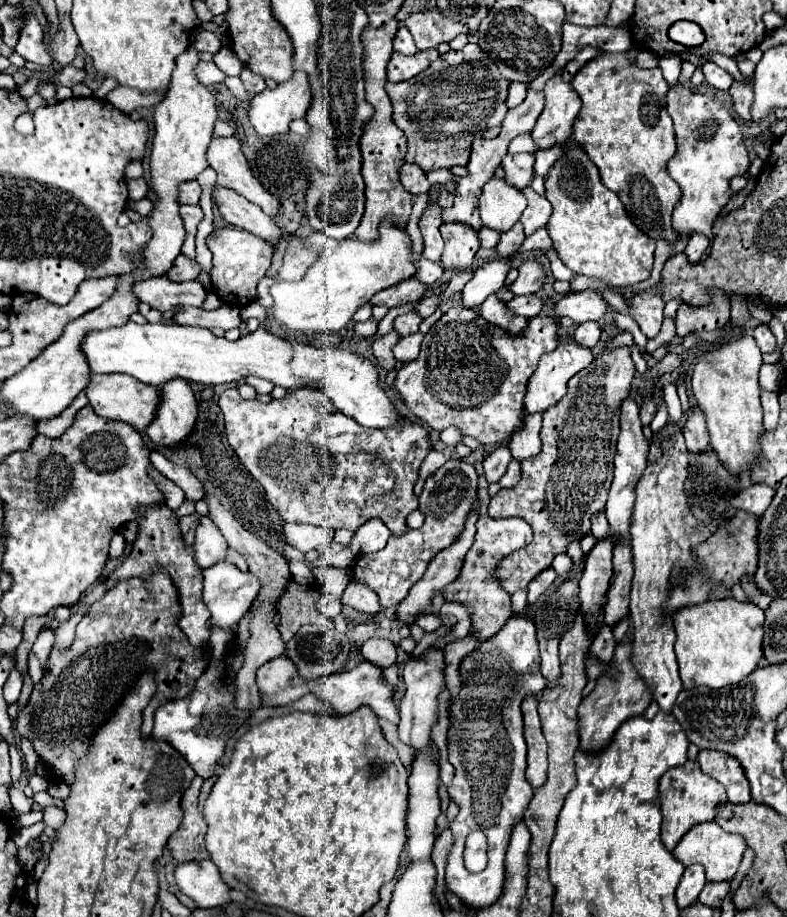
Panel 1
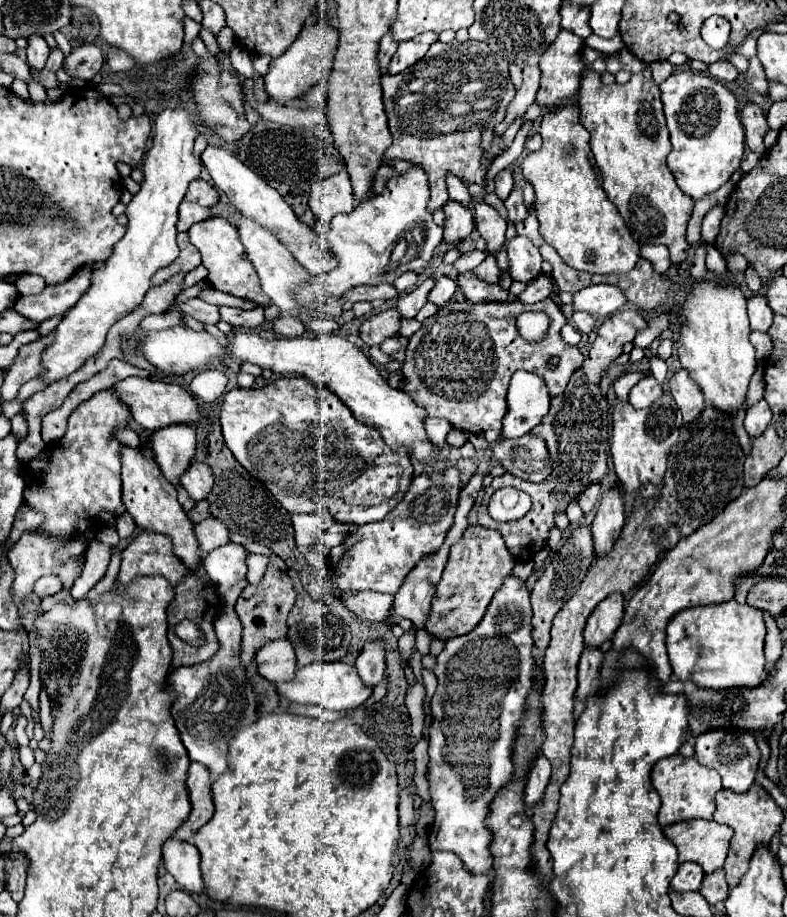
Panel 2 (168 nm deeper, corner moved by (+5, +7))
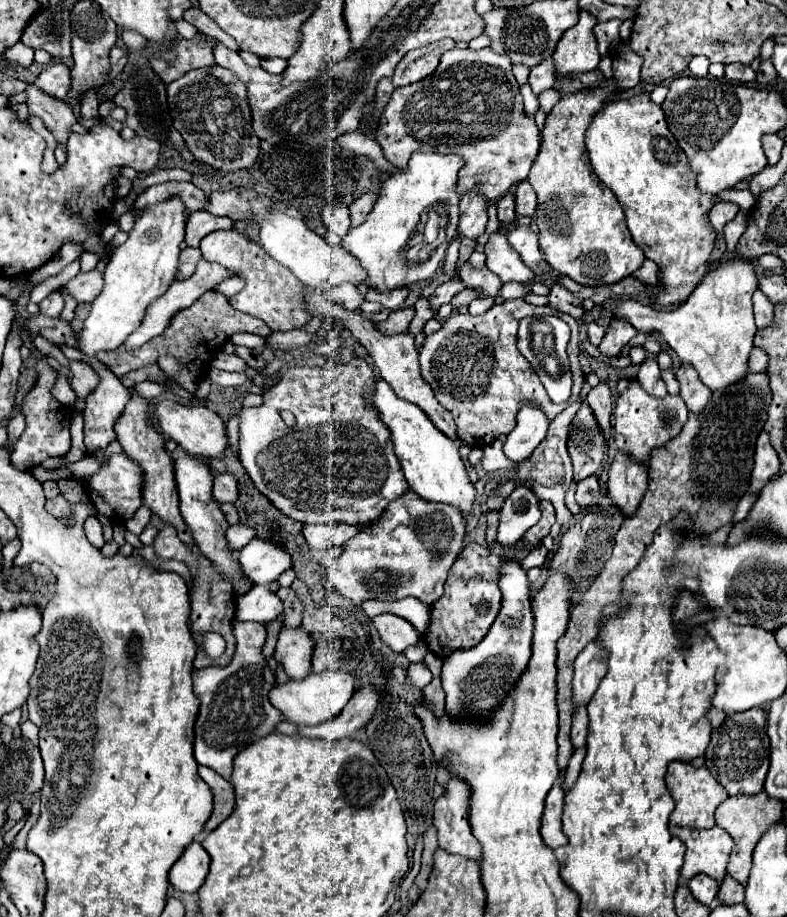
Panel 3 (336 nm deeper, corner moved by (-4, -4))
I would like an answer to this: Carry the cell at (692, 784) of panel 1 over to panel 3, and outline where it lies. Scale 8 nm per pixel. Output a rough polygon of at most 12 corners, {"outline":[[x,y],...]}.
{"outline":[[673,761],[671,825],[715,827],[729,795],[705,769]]}

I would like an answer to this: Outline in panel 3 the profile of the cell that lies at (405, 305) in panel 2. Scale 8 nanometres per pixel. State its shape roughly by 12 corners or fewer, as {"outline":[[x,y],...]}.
{"outline":[[459,279],[447,281],[429,295],[433,313],[463,289]]}

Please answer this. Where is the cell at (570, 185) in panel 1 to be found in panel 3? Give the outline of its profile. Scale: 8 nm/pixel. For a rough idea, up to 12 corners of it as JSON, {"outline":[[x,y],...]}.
{"outline":[[615,85],[563,95],[527,177],[539,247],[581,285],[639,271],[585,147]]}

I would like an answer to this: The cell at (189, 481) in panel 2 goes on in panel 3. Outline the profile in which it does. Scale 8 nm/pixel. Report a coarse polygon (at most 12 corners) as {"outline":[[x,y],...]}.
{"outline":[[229,473],[215,475],[213,499],[233,503],[237,483]]}

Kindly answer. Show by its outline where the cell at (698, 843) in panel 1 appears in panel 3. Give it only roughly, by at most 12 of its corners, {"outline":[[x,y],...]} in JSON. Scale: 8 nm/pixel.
{"outline":[[669,827],[687,847],[683,881],[727,875],[735,847],[727,831]]}

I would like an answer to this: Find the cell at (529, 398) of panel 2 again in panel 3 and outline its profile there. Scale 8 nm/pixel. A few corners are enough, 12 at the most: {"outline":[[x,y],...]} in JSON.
{"outline":[[523,403],[503,445],[513,463],[527,459],[545,439],[547,415]]}

